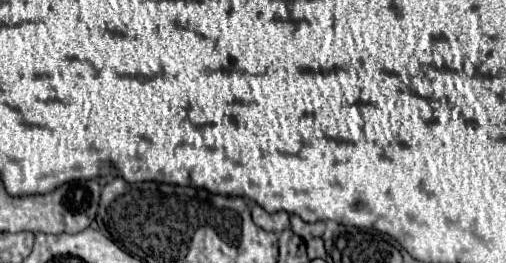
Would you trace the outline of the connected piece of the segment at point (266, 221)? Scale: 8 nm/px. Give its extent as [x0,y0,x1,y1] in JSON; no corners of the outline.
[252,205,290,233]

